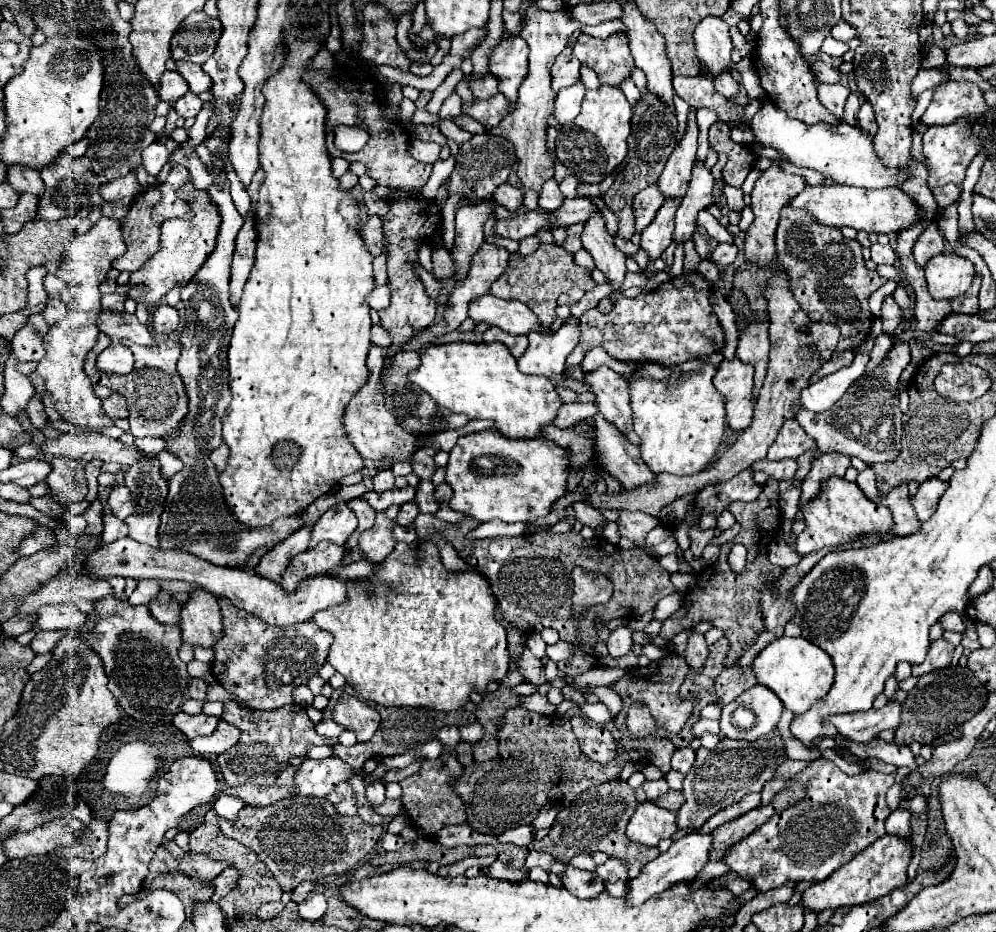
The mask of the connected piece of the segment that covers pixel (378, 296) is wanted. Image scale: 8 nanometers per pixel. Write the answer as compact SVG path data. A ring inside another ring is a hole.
M384 285L384 287L378 287L376 291L372 291L368 295L368 303L374 311L380 311L380 309L386 309L390 305L390 287Z

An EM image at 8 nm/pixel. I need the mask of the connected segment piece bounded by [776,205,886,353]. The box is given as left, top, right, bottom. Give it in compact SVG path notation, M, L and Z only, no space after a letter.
M784 205L780 209L780 225L776 231L776 249L778 249L778 263L790 275L790 289L796 301L802 305L804 313L808 313L810 319L836 323L840 327L842 335L836 347L838 353L846 349L856 349L868 337L868 327L872 327L872 313L868 307L868 299L876 289L884 285L886 279L864 265L860 243L856 239L846 239L836 227L820 225L806 209L794 209L790 205Z

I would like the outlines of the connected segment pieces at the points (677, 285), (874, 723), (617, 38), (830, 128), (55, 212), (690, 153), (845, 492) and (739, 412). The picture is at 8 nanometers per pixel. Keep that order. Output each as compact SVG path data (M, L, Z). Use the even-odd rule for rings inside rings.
M700 273L672 277L658 289L640 293L634 299L628 299L622 293L612 297L616 301L612 313L602 315L596 309L590 309L579 320L580 341L568 355L568 367L580 365L586 351L598 345L620 361L638 361L646 357L670 369L688 361L688 357L694 359L698 355L710 355L724 347L724 331L708 301L710 283L704 281Z
M886 703L882 709L858 711L850 715L834 717L838 735L852 741L870 741L884 729L896 729L900 723L900 703Z
M580 35L574 45L574 55L580 63L594 69L600 83L606 85L620 85L630 79L634 69L626 35L610 35L608 39Z
M766 101L754 115L750 129L754 133L756 143L780 151L794 165L810 167L822 173L824 177L832 177L834 183L876 189L876 187L900 187L910 177L910 167L900 167L900 169L886 167L874 151L872 137L860 127L848 123L806 125L798 119L790 119L788 115L782 115L780 109L776 109L772 103Z
M62 153L52 165L44 167L40 171L40 177L46 185L46 191L40 199L38 207L38 217L44 221L56 221L68 215L78 215L78 217L88 217L94 205L102 203L98 189L100 189L100 179L80 161L70 157L70 153Z
M692 111L688 117L688 129L670 155L660 179L658 187L660 193L666 199L682 199L686 185L688 185L688 175L692 169L692 163L696 159L696 147L698 147L698 125L696 125L696 113Z
M836 475L822 483L820 493L812 501L800 505L800 513L806 523L806 529L800 535L796 535L796 551L800 555L808 555L824 547L836 547L840 551L850 539L862 533L880 531L882 535L888 535L888 531L894 525L888 507L870 501L856 483L848 483L844 477Z
M738 357L724 359L714 377L714 387L726 397L726 417L734 431L744 431L752 423L754 369Z

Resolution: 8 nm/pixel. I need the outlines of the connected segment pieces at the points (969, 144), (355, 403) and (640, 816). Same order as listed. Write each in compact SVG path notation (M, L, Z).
M964 115L960 119L956 119L950 125L932 125L928 127L928 131L922 137L922 155L924 155L924 167L928 171L928 187L942 187L946 183L954 183L960 185L964 179L964 171L968 167L968 163L972 161L972 157L980 151L980 139L976 135L972 135L972 125L976 123L980 115Z
M372 347L368 353L368 369L370 369L370 381L362 387L360 393L356 393L352 397L352 401L346 407L346 431L350 435L350 441L356 445L356 449L360 449L360 455L364 459L384 459L388 457L392 463L398 461L406 461L406 463L414 463L412 455L418 451L416 447L416 439L410 439L410 433L400 435L402 427L396 423L396 417L384 407L384 397L380 391L380 367L384 365L384 349L380 347Z
M644 801L636 807L628 823L628 839L644 845L656 845L660 839L670 839L676 833L676 813Z

